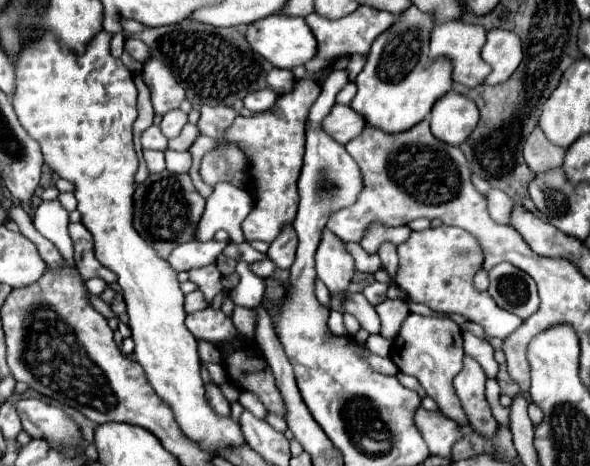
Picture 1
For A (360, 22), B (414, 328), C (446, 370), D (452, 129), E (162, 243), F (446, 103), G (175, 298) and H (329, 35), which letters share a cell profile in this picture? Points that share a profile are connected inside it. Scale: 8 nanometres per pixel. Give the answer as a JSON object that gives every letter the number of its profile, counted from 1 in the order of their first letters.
{"A":1,"B":2,"C":2,"D":3,"E":4,"F":3,"G":5,"H":1}

